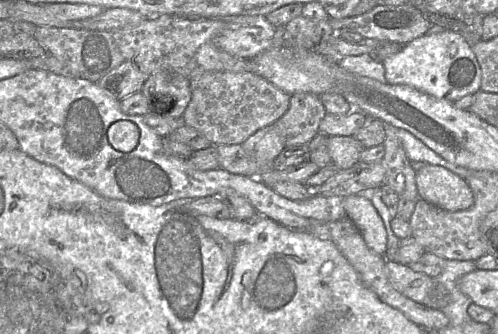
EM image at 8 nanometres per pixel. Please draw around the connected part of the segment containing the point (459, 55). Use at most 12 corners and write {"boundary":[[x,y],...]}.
{"boundary":[[450,29],[382,63],[387,83],[455,102],[481,89],[472,47]]}

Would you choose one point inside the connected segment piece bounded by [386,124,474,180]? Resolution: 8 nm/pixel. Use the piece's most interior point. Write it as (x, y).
(416, 150)

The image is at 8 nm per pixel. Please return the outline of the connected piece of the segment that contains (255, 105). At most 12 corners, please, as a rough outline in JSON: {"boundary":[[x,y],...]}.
{"boundary":[[195,71],[182,123],[211,145],[275,123],[290,94],[251,72]]}

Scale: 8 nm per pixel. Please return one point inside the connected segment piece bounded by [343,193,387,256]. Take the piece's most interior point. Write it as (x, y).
(359, 208)

